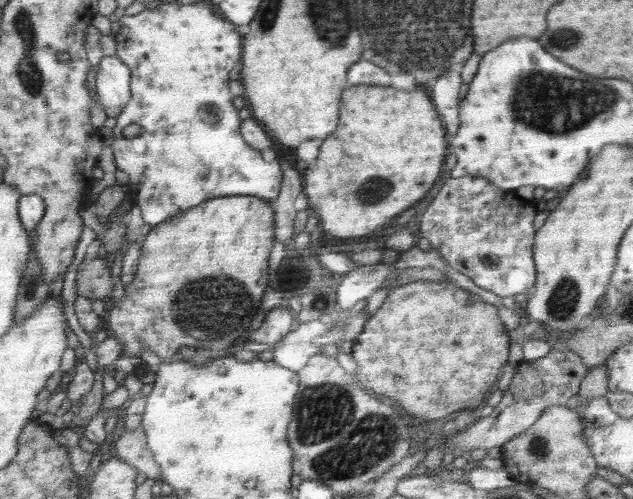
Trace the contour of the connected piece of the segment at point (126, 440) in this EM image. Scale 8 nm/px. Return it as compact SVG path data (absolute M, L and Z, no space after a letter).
M140 426L134 432L126 430L118 440L112 444L116 448L117 457L125 459L126 463L132 464L138 471L155 482L161 479L161 469L154 461L153 453L148 449L144 430Z

